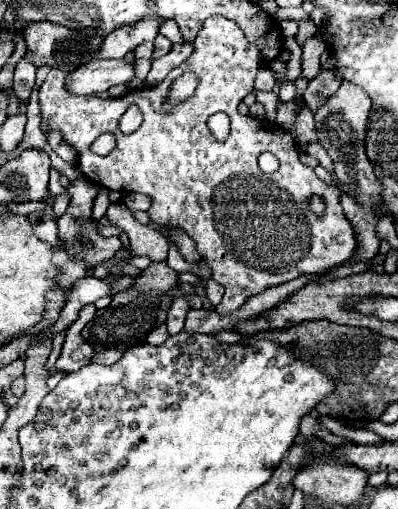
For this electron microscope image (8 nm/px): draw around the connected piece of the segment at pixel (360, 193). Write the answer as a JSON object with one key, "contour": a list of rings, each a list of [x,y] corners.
{"contour":[[[347,80],[341,84],[341,88],[327,100],[325,106],[321,106],[315,112],[319,142],[331,156],[335,164],[335,174],[339,178],[339,188],[357,198],[357,202],[369,210],[377,210],[381,204],[381,186],[373,174],[373,166],[365,156],[365,130],[367,130],[367,116],[371,108],[371,98],[363,88],[357,84],[347,84]]]}

